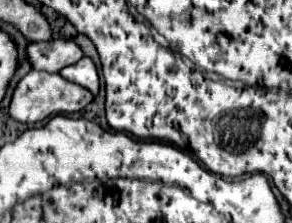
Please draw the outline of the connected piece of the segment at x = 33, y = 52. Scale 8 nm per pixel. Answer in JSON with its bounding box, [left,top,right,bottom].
[27,40,83,72]

